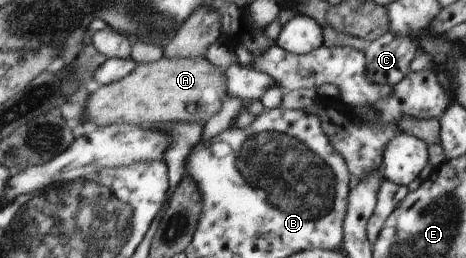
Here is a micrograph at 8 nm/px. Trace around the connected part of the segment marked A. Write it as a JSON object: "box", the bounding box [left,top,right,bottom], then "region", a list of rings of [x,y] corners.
{"box":[83,56,227,130],"region":[[[162,56],[158,61],[154,61],[151,63],[141,63],[137,64],[134,71],[132,71],[129,75],[126,75],[121,81],[110,83],[109,85],[104,86],[94,86],[91,89],[90,95],[88,97],[88,105],[84,107],[84,119],[88,121],[88,124],[83,124],[86,126],[88,130],[92,128],[100,128],[107,127],[113,124],[128,124],[128,125],[148,125],[150,123],[161,123],[166,121],[180,121],[181,123],[197,123],[206,124],[210,118],[212,118],[215,114],[219,112],[221,106],[227,98],[226,94],[226,77],[224,77],[225,68],[216,67],[216,65],[212,65],[208,59],[204,57],[198,57],[198,59],[168,59],[168,57]]]}

